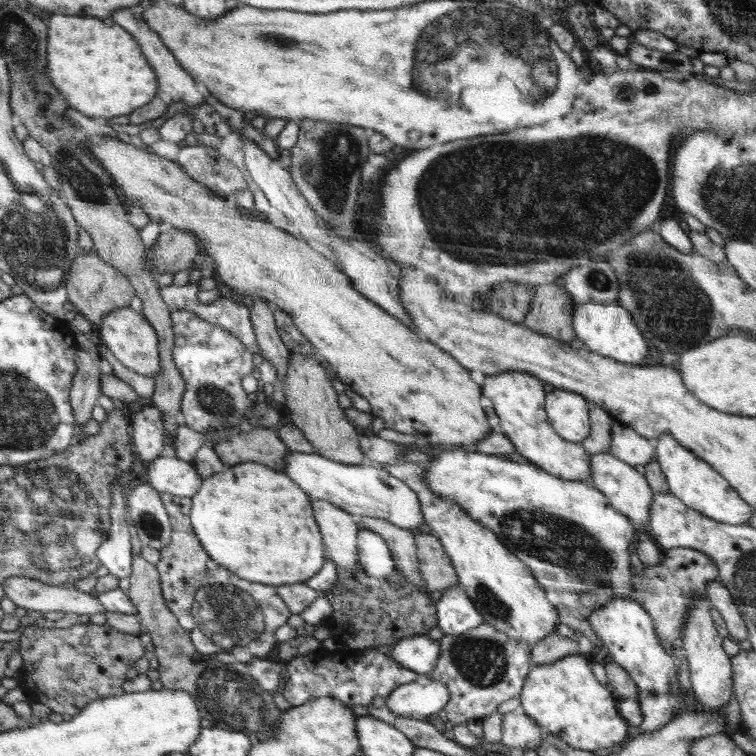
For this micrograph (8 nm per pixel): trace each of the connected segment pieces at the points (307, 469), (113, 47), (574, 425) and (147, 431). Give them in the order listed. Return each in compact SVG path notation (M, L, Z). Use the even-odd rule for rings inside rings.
M292 452L285 456L284 472L311 498L327 500L356 518L376 516L414 532L425 529L417 492L382 466L342 464L341 461L330 460L316 453Z
M54 13L50 21L50 76L56 82L56 88L64 92L64 98L74 109L94 118L131 116L140 108L150 105L158 98L159 76L157 69L150 64L144 48L136 36L124 28L114 16L100 18L93 16L67 15Z
M552 388L547 393L545 411L553 428L569 441L580 443L588 438L592 434L592 421L585 397L566 389Z
M156 405L137 414L132 430L133 444L143 460L155 461L167 450L163 420Z

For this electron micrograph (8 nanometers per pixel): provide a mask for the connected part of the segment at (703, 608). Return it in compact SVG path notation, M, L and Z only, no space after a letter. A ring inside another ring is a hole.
M708 599L700 600L694 604L694 610L690 612L683 634L682 650L688 659L692 690L698 701L707 709L704 711L718 710L730 700L730 686L732 686L732 671L730 658L722 650L722 636L718 636L710 612L708 612Z

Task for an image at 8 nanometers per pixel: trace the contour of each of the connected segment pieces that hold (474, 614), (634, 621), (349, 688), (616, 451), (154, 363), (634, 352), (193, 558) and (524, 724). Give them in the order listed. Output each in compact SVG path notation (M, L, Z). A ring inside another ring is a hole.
M452 586L439 593L438 628L444 635L464 635L485 623L462 586Z
M613 596L612 601L592 611L587 619L599 644L608 649L609 659L624 668L635 680L637 701L644 716L640 732L646 734L658 731L677 719L680 708L686 706L685 696L681 693L680 683L676 678L674 660L670 654L666 654L665 646L660 644L657 634L654 634L653 618L645 608L636 603L633 596Z
M320 648L312 654L298 656L290 661L280 661L278 658L275 662L284 665L286 675L279 688L282 688L284 700L288 700L292 707L325 696L350 704L371 704L376 696L386 698L401 684L412 683L420 676L414 669L404 668L398 662L394 664L394 660L377 648L334 652Z
M614 420L610 453L633 467L637 464L645 466L654 460L656 444L628 425Z
M130 306L114 309L113 313L104 317L100 332L106 343L128 368L140 374L157 379L161 374L160 337L157 328L148 320L144 312L136 312Z
M618 302L576 304L574 329L586 349L623 363L638 364L648 352L648 341L644 333L637 327L629 309Z
M164 492L160 496L169 514L173 530L170 542L159 550L161 557L159 561L156 561L161 592L168 609L176 616L180 627L188 633L192 645L202 656L228 652L239 657L240 660L246 660L248 657L262 659L272 651L277 642L275 632L278 630L278 626L282 626L290 616L284 600L278 596L277 588L235 576L233 572L230 572L230 569L218 564L205 551L193 529L191 497L174 496L173 493L168 492ZM266 610L274 610L274 616L276 616L274 628L266 628L268 626L266 614L270 614Z
M512 712L502 716L501 742L509 748L535 750L541 743L541 727L526 714L517 716Z

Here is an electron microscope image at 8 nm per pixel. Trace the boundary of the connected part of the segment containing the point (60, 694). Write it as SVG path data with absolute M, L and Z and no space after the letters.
M109 623L51 630L30 625L21 638L24 666L18 671L19 685L30 702L42 702L54 712L74 718L94 701L126 694L130 668L143 656L149 657L151 649L148 637L120 632Z

